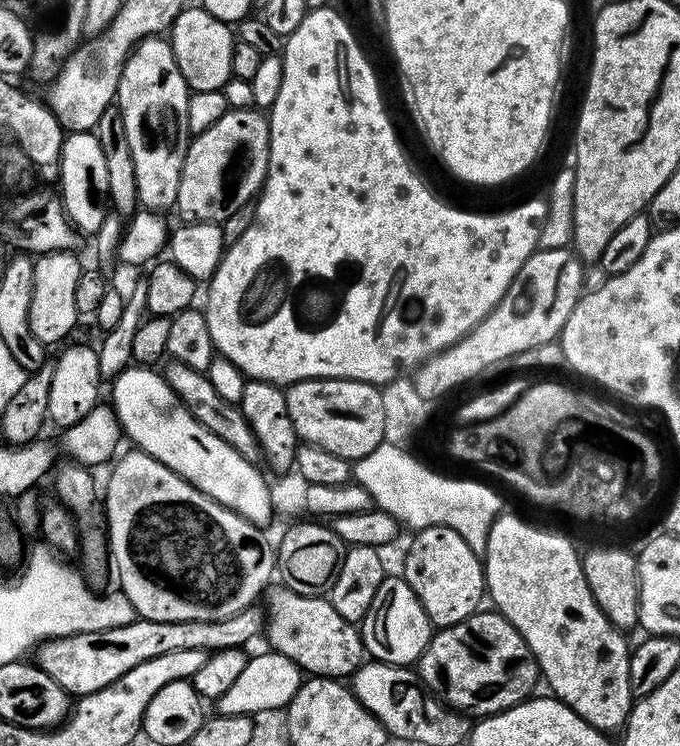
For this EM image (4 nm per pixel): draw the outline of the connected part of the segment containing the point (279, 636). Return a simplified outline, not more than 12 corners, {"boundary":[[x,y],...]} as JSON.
{"boundary":[[270,591],[264,636],[301,671],[343,679],[359,629],[327,597]]}

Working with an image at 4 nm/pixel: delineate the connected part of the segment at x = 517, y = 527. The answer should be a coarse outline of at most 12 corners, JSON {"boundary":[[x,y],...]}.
{"boundary":[[497,515],[484,583],[555,699],[625,727],[630,645],[564,536]]}

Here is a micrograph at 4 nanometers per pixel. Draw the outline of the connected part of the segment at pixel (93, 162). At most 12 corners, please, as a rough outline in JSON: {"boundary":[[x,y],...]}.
{"boundary":[[95,131],[68,132],[58,189],[68,219],[95,234],[110,213]]}

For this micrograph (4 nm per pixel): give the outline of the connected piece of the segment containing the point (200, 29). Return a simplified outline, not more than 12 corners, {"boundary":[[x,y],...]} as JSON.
{"boundary":[[202,6],[174,18],[170,43],[192,92],[233,79],[234,32]]}

